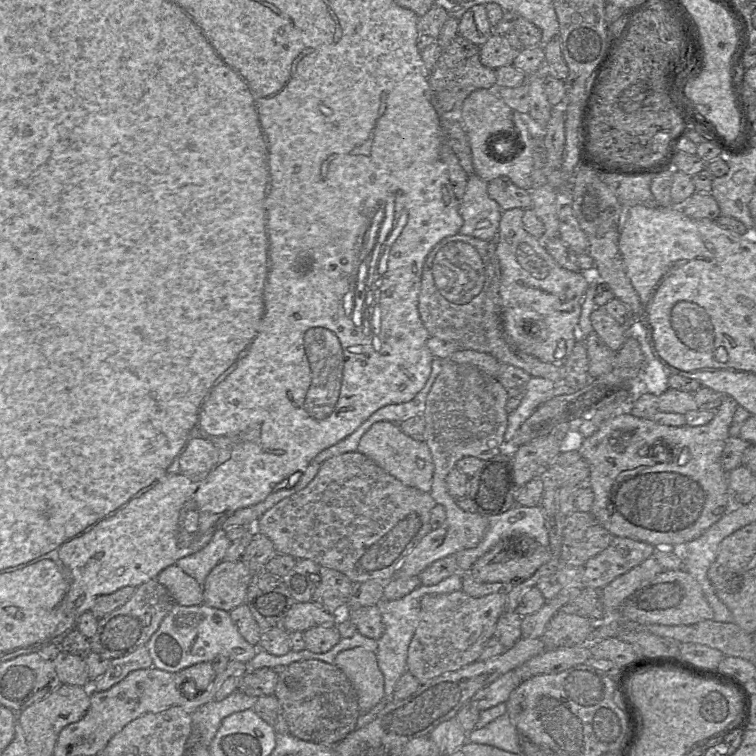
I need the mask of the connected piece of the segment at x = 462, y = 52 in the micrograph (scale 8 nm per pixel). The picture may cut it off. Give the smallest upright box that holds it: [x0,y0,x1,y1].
[429,36,496,113]

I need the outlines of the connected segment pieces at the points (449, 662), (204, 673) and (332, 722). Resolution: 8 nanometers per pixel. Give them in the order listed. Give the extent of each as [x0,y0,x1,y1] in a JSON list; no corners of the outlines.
[[407,589,507,684],[176,661,215,700],[273,659,360,745]]

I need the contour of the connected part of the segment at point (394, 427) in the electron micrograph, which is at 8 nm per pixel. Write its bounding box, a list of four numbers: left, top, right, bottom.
[357,421,434,492]

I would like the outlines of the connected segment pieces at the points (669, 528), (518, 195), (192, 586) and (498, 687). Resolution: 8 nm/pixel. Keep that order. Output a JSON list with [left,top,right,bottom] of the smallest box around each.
[[578,395,739,547],[487,177,532,211],[156,564,203,606],[469,670,523,711]]

